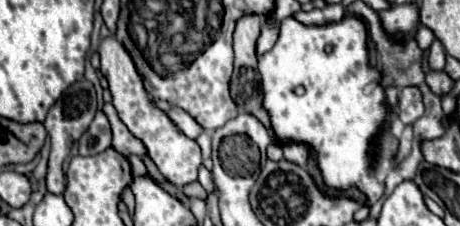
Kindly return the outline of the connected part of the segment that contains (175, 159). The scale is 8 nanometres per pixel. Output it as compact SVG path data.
M107 37L99 45L99 55L101 55L101 73L111 85L113 107L117 109L119 119L127 125L133 137L137 137L145 145L149 157L153 159L157 169L163 173L163 177L179 189L197 181L197 173L201 167L201 147L197 145L197 141L183 135L179 127L169 119L169 115L155 105L153 97L145 91L143 79L133 59L125 51L125 47L121 47L121 43L115 37Z

